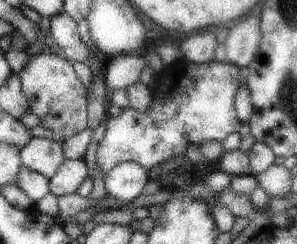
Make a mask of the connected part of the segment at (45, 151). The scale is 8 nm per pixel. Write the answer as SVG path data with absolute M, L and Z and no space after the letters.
M35 137L19 149L22 165L50 178L64 163L62 144L52 139Z

